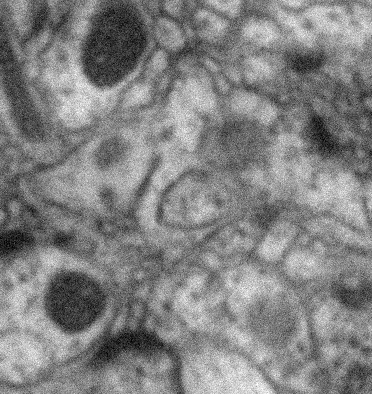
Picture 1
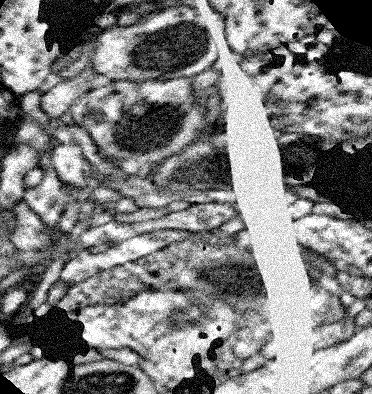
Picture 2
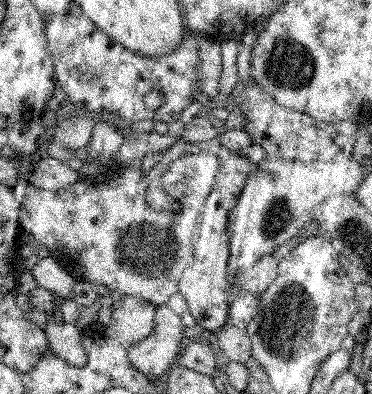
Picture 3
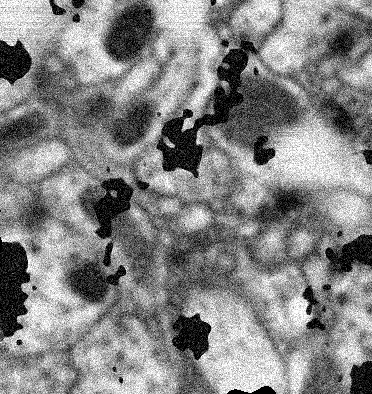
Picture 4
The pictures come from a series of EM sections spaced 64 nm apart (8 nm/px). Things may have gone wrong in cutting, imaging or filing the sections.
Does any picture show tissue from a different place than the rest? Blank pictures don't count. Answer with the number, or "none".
2

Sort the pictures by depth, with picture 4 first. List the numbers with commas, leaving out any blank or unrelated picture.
4, 3, 1

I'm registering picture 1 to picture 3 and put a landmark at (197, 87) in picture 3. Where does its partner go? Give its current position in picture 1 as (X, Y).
(171, 294)

